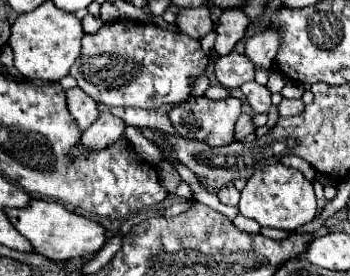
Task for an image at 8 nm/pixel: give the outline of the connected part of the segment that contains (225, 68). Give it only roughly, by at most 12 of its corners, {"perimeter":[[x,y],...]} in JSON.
{"perimeter":[[242,53],[216,59],[214,75],[234,89],[254,79],[254,63]]}

